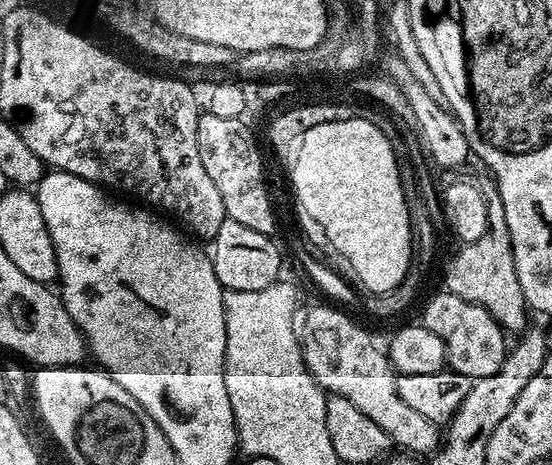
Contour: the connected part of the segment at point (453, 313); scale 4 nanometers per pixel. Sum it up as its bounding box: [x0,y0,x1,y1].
[421,290,507,378]

